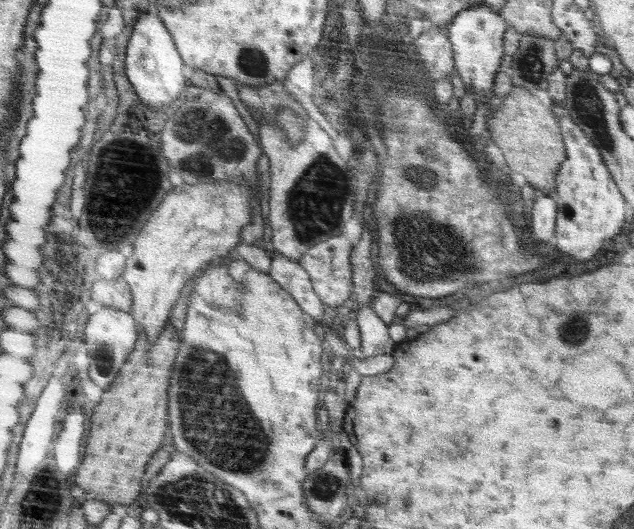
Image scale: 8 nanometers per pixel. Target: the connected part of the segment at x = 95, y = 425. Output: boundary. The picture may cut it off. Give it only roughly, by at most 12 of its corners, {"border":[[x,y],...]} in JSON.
{"border":[[171,324],[131,351],[95,408],[74,481],[87,498],[144,502],[169,430]]}

